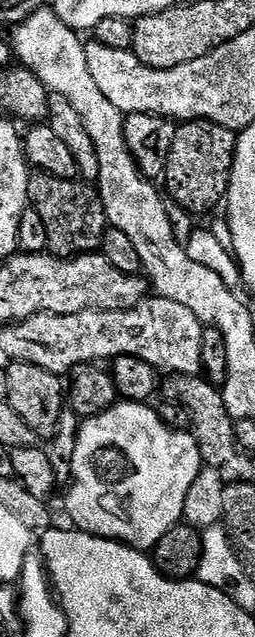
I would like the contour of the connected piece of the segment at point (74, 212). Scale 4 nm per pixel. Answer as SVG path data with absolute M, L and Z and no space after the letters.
M36 171L28 179L28 200L44 224L44 233L49 237L47 248L53 254L67 259L81 253L95 253L101 248L104 233L110 226L106 207L95 184L83 179L58 179Z

